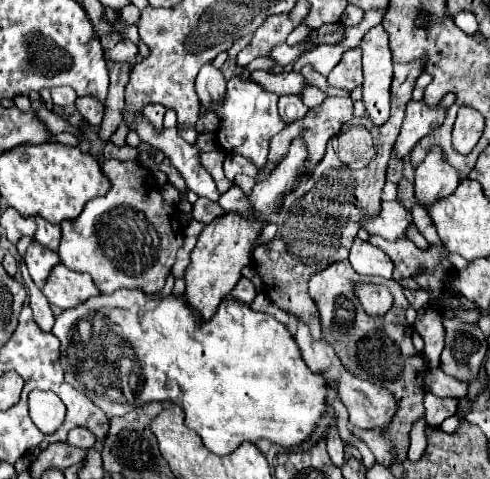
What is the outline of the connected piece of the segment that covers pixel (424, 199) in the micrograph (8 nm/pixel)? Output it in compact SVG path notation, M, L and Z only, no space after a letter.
M436 145L428 149L428 155L416 167L416 199L420 205L428 205L428 201L436 201L436 197L444 197L452 193L460 183L458 171L454 171L446 163L446 155Z

